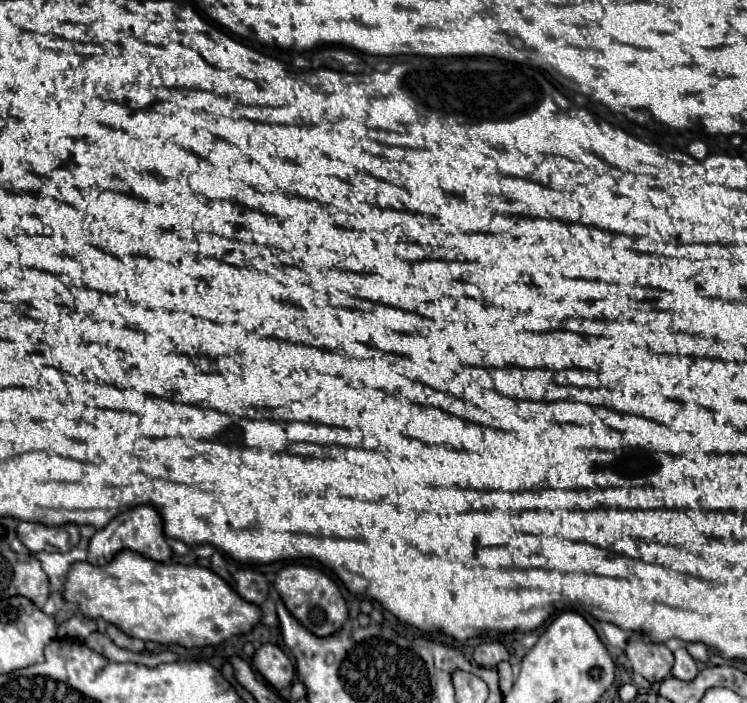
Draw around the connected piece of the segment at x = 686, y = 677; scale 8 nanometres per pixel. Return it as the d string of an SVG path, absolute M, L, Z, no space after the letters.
M680 647L674 651L674 657L676 657L676 661L672 667L672 675L682 681L692 681L698 675L698 665L692 659L692 655L684 647Z

